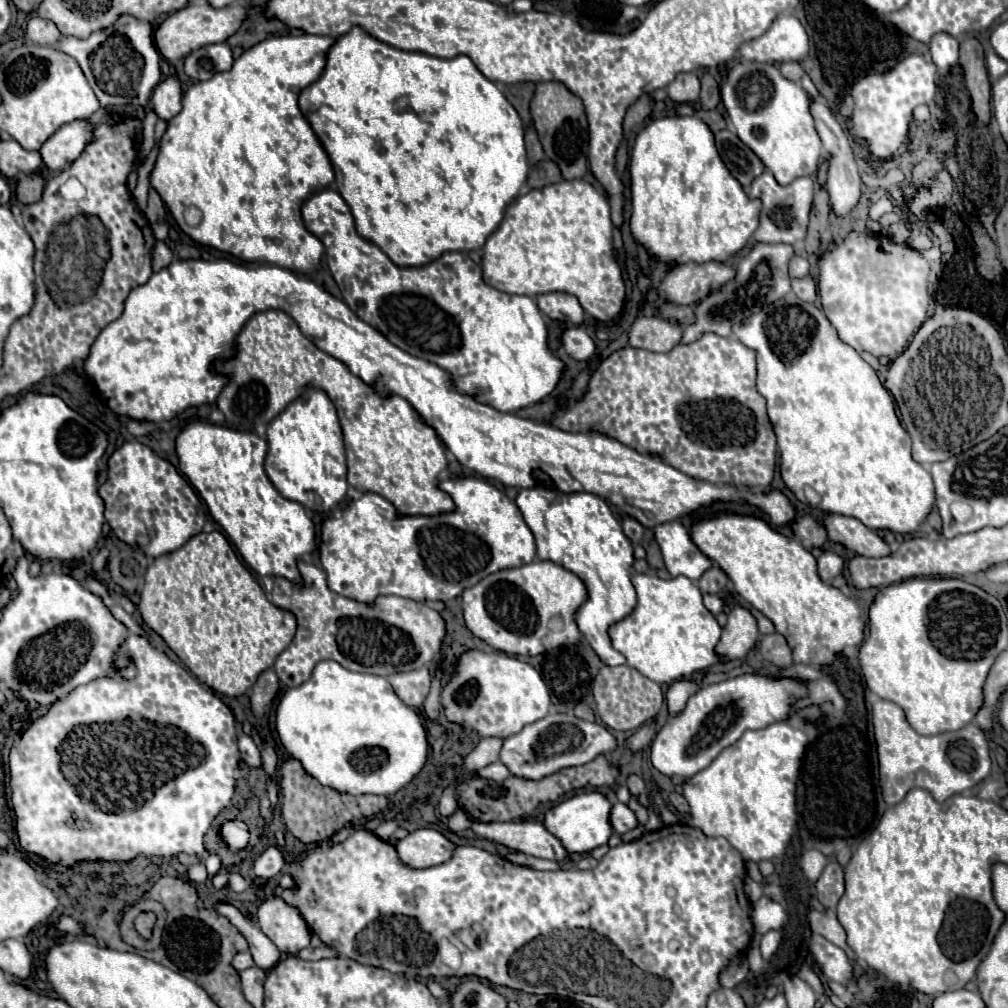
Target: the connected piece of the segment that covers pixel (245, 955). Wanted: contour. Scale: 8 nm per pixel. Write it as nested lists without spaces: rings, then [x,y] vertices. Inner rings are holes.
[[[238,952],[238,954],[234,956],[234,960],[232,960],[232,966],[240,972],[240,970],[246,970],[246,968],[254,966],[254,960],[252,960],[250,952]]]

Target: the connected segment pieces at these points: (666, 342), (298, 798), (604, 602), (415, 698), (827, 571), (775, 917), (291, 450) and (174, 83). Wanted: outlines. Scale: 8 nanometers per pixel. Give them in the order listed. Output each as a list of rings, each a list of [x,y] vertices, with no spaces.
[[[640,316],[630,328],[628,344],[650,352],[670,352],[682,338],[682,324],[662,316]]]
[[[298,760],[284,762],[278,776],[280,776],[280,792],[282,792],[282,806],[280,806],[282,818],[290,834],[300,838],[304,844],[320,844],[326,838],[334,836],[338,830],[358,822],[360,818],[378,814],[388,804],[384,796],[350,796],[326,788],[316,778],[312,778],[300,766]]]
[[[540,470],[532,472],[532,478],[536,480],[536,486],[520,490],[514,504],[534,534],[536,554],[540,560],[550,560],[584,580],[588,600],[578,608],[576,624],[586,642],[608,666],[620,666],[626,658],[612,648],[608,626],[626,618],[636,606],[636,590],[630,582],[634,548],[600,496],[588,492],[564,494]]]
[[[420,668],[420,670],[412,670],[412,672],[392,674],[392,676],[388,676],[388,682],[392,684],[396,696],[400,696],[400,700],[404,700],[404,704],[408,704],[410,708],[420,708],[430,692],[432,676],[430,676],[428,668]]]
[[[822,552],[822,556],[818,558],[818,576],[824,582],[830,582],[834,576],[842,574],[842,568],[844,560],[834,552]]]
[[[762,896],[758,902],[752,904],[750,916],[752,916],[754,930],[760,934],[766,934],[768,930],[780,930],[786,922],[784,908],[772,902],[768,896]]]
[[[306,388],[296,402],[290,402],[268,424],[266,434],[268,454],[264,468],[284,498],[300,502],[314,512],[330,512],[344,500],[348,482],[342,430],[336,408],[324,390]]]
[[[168,76],[166,80],[162,80],[152,92],[154,110],[164,120],[170,120],[172,116],[176,116],[180,112],[180,108],[182,108],[180,100],[182,100],[182,88],[180,88],[180,80],[176,76]]]

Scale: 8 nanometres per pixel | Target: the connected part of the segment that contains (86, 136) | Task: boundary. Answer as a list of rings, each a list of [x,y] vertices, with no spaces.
[[[76,120],[58,128],[40,148],[44,168],[58,172],[70,166],[82,154],[86,142],[92,138],[92,128],[94,126],[86,120]]]

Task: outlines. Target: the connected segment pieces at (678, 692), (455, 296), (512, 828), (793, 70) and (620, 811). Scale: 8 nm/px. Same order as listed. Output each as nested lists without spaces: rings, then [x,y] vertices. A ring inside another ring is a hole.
[[[676,680],[668,690],[666,690],[666,704],[668,704],[668,714],[676,716],[684,710],[684,704],[688,702],[688,696],[696,694],[700,690],[696,680]]]
[[[320,190],[302,206],[302,218],[308,228],[326,248],[328,268],[342,290],[344,302],[366,324],[382,332],[394,346],[404,352],[424,358],[452,376],[452,388],[460,394],[476,396],[482,404],[492,404],[500,412],[516,412],[548,396],[562,372],[564,364],[550,356],[548,332],[536,302],[530,296],[500,292],[482,280],[480,266],[464,252],[444,252],[440,258],[412,268],[396,266],[376,244],[358,236],[348,204],[336,190]]]
[[[472,822],[476,836],[504,844],[506,848],[546,858],[554,862],[564,862],[568,852],[556,836],[552,836],[540,822]]]
[[[788,62],[788,64],[780,64],[778,68],[780,68],[780,74],[782,74],[784,78],[792,80],[792,82],[800,82],[800,78],[802,78],[802,74],[804,74],[804,70],[802,70],[802,66],[800,66],[798,62]]]
[[[614,802],[612,804],[612,816],[610,816],[610,820],[612,820],[612,830],[616,834],[626,834],[628,830],[636,828],[636,824],[638,824],[634,812],[626,804],[622,804],[622,802]]]

